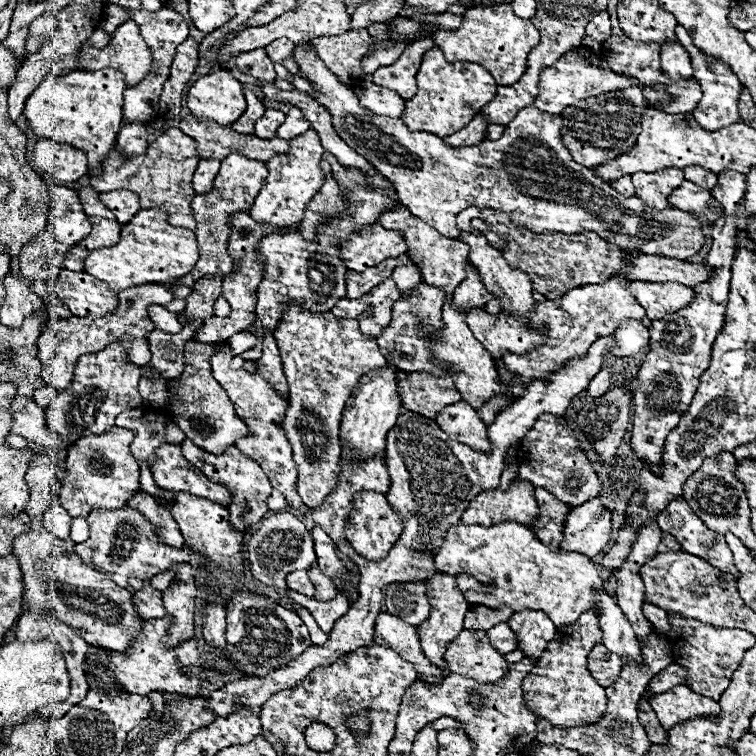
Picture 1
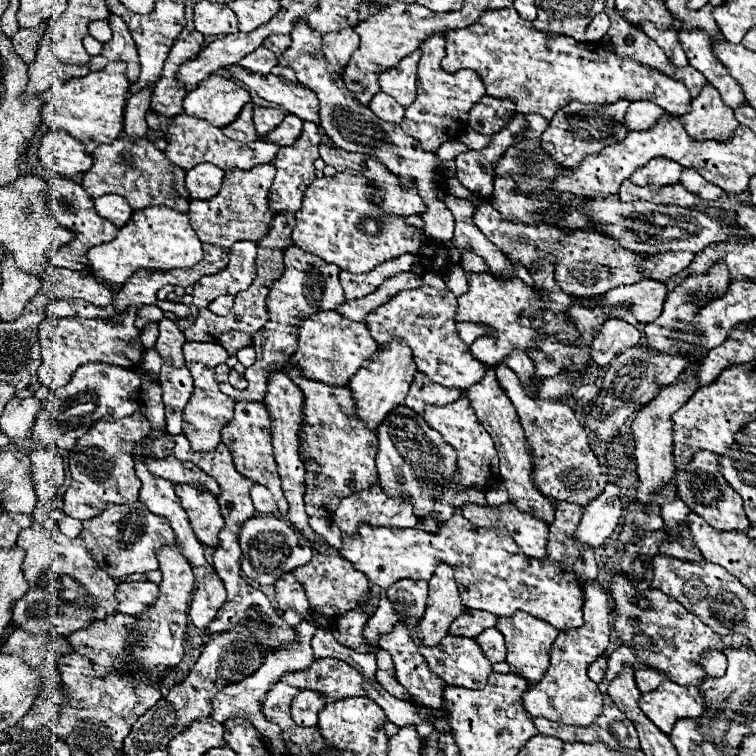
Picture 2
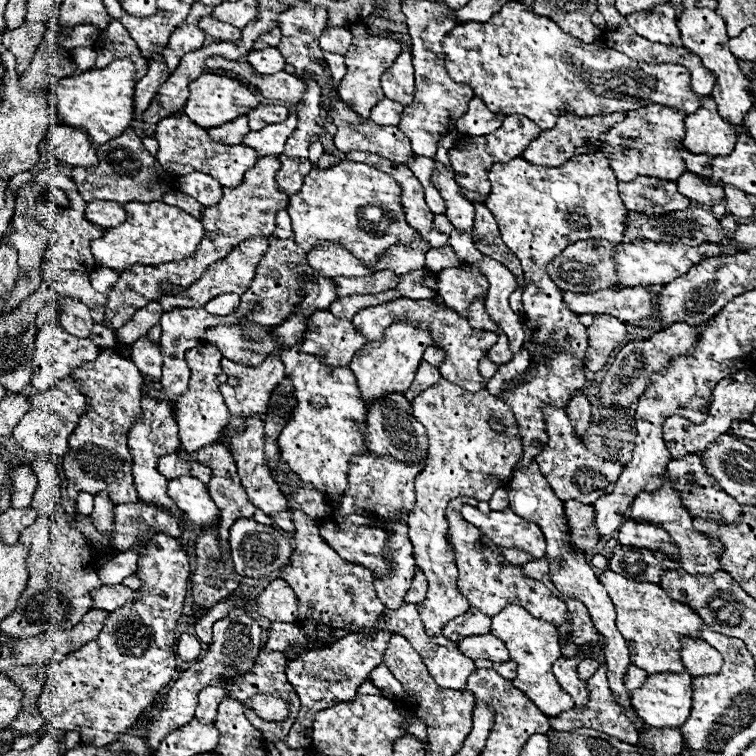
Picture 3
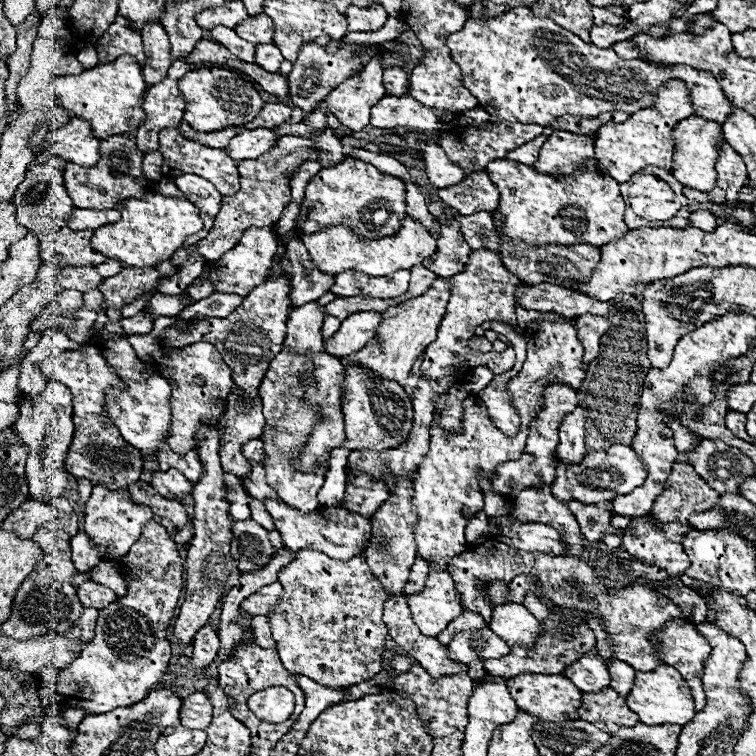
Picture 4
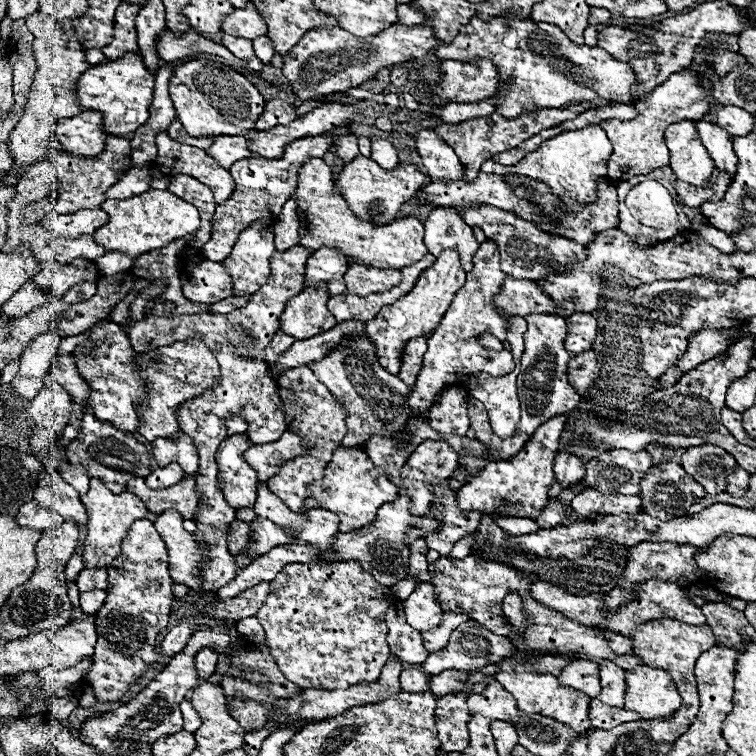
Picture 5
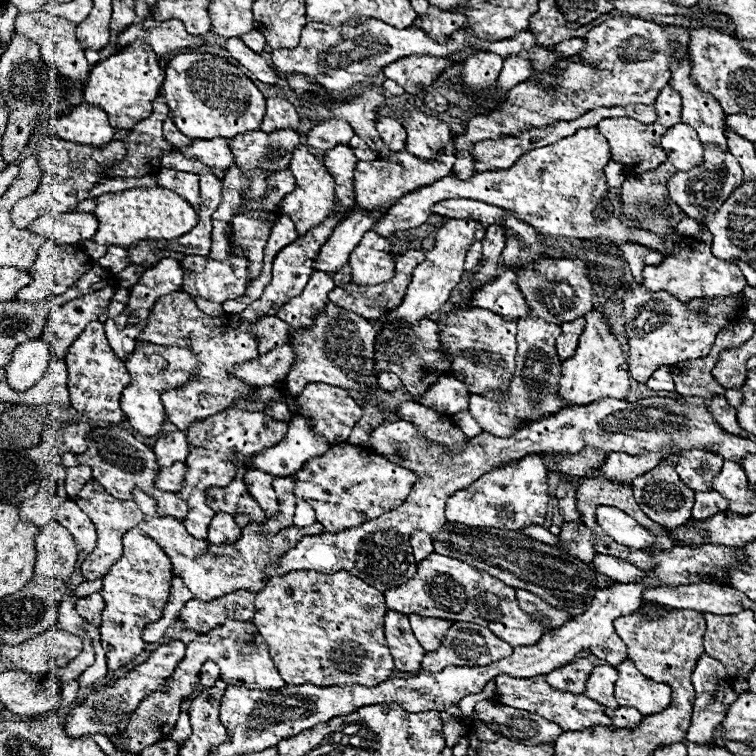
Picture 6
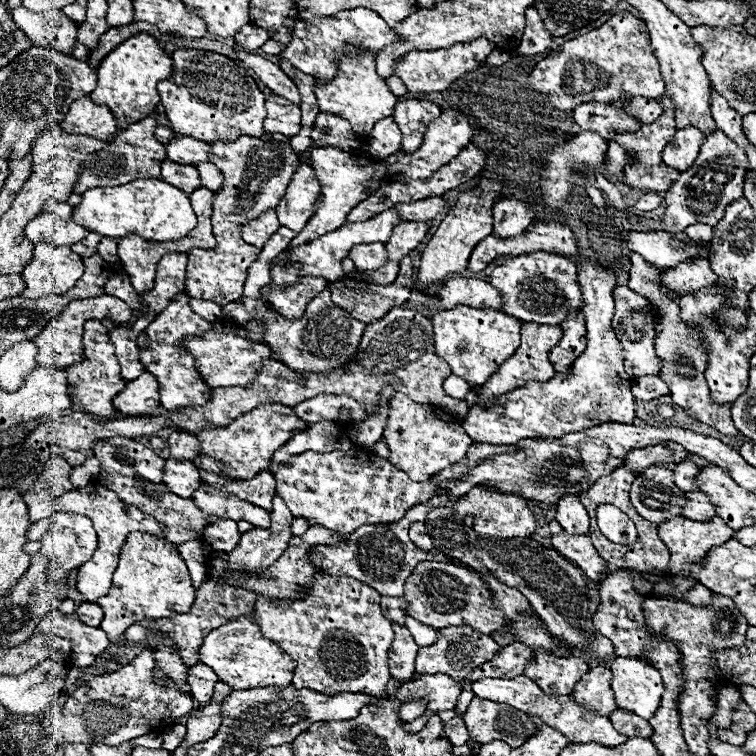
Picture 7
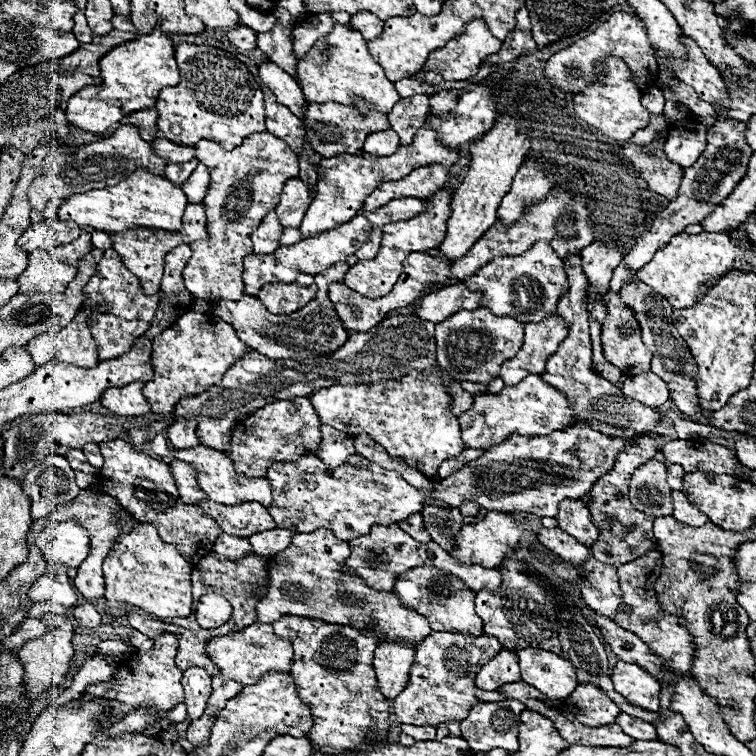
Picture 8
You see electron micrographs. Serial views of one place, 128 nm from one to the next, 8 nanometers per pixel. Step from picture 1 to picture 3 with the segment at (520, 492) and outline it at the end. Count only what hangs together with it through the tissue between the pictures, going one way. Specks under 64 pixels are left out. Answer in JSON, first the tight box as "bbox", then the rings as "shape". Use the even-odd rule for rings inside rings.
{"bbox":[462,506,546,558],"shape":[[[464,506],[462,516],[482,534],[486,534],[490,540],[504,548],[518,548],[520,552],[530,552],[530,556],[534,558],[546,556],[546,540],[538,524],[522,520],[510,508],[482,514],[476,506]]]}

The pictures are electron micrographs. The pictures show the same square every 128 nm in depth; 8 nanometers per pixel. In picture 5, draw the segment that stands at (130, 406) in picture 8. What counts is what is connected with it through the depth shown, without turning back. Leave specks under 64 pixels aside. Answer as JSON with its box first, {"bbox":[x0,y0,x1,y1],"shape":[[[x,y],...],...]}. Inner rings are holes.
{"bbox":[136,340,220,442],"shape":[[[184,340],[172,346],[162,346],[140,354],[136,358],[136,366],[140,368],[142,378],[148,382],[148,406],[142,410],[142,426],[140,434],[152,442],[162,436],[176,436],[180,432],[180,424],[176,420],[176,410],[180,404],[198,398],[202,392],[214,388],[220,380],[220,366],[214,360],[214,354],[200,340]]]}

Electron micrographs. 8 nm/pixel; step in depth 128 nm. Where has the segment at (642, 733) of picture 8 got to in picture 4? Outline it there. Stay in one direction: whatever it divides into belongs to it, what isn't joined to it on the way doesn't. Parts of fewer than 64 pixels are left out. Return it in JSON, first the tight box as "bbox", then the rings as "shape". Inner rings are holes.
{"bbox":[578,688,638,732],"shape":[[[604,688],[600,692],[582,694],[582,706],[578,708],[578,718],[592,722],[604,732],[618,732],[620,726],[634,726],[638,716],[626,708],[626,698],[614,692],[614,688]]]}

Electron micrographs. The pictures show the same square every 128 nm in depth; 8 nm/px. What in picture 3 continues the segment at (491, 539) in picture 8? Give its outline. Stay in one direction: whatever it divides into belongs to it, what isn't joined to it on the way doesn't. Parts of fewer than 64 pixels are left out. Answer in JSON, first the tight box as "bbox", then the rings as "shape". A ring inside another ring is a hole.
{"bbox":[486,152,626,464],"shape":[[[604,152],[574,156],[568,164],[558,168],[532,166],[518,158],[506,164],[494,164],[488,176],[492,192],[488,194],[486,206],[500,226],[504,244],[518,256],[526,274],[526,290],[522,294],[526,324],[524,348],[530,352],[530,358],[536,358],[538,346],[542,344],[552,348],[548,358],[540,358],[532,364],[526,382],[516,384],[504,394],[504,402],[518,420],[526,456],[524,462],[528,464],[546,444],[546,426],[540,406],[550,404],[564,408],[586,382],[584,354],[588,348],[588,328],[580,322],[578,314],[564,304],[562,290],[550,280],[546,266],[558,256],[558,252],[562,252],[562,248],[566,248],[566,244],[574,244],[574,240],[602,238],[620,244],[624,236],[626,208],[620,202],[616,188],[618,180]]]}

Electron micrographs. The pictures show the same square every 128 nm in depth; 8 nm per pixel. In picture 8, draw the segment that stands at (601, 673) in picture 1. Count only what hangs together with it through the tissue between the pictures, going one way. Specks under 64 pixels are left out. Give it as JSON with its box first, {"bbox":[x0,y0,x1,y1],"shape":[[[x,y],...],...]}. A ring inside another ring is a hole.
{"bbox":[518,648,578,698],"shape":[[[524,648],[518,652],[520,658],[520,670],[522,670],[522,680],[528,682],[530,686],[538,688],[542,694],[546,694],[548,698],[566,698],[570,696],[570,692],[578,686],[578,678],[576,678],[576,668],[570,666],[570,660],[564,660],[548,650],[538,650],[538,648]]]}

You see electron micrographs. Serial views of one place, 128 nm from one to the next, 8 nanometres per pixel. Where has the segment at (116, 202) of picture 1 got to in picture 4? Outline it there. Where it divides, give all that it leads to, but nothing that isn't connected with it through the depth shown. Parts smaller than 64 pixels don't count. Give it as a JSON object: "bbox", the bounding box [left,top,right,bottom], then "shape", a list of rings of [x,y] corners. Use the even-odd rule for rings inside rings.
{"bbox":[68,208,120,230],"shape":[[[76,208],[68,220],[68,226],[72,230],[96,230],[104,224],[112,224],[120,220],[118,210],[86,210],[86,208]]]}

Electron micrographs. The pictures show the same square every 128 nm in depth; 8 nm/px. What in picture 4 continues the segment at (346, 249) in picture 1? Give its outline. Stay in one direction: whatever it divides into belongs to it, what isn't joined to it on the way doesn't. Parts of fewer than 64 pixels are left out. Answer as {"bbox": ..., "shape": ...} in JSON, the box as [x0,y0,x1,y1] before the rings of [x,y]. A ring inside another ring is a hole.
{"bbox":[296,156,406,240],"shape":[[[348,156],[334,168],[322,168],[306,184],[304,198],[300,202],[300,214],[296,220],[296,232],[312,234],[320,232],[322,228],[342,224],[352,228],[352,232],[364,240],[376,240],[390,234],[394,236],[402,224],[402,216],[406,216],[404,190],[404,182],[400,178],[384,174],[370,164]]]}

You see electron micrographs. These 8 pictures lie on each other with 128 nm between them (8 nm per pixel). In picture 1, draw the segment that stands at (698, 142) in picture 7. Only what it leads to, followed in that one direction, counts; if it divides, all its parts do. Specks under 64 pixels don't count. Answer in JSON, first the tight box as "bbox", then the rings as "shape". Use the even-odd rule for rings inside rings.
{"bbox":[676,24,742,132],"shape":[[[678,24],[676,28],[676,36],[678,36],[678,42],[686,48],[686,52],[690,54],[692,58],[692,66],[694,66],[694,78],[698,80],[700,88],[702,88],[702,100],[698,102],[698,106],[692,110],[696,122],[708,130],[708,132],[714,132],[718,128],[726,128],[730,124],[736,124],[740,122],[740,114],[738,114],[738,100],[740,100],[740,90],[742,90],[742,84],[738,80],[738,76],[734,72],[730,72],[730,68],[726,66],[726,62],[714,58],[714,56],[708,56],[704,54],[700,48],[694,46],[690,34],[686,32],[686,28],[682,28]]]}

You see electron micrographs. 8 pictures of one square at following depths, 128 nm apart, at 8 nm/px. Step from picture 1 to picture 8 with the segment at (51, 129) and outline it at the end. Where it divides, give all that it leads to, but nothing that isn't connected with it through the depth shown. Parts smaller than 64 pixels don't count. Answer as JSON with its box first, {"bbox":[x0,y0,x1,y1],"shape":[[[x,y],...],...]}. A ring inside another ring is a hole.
{"bbox":[100,28,178,114],"shape":[[[155,28],[149,34],[138,36],[135,40],[128,41],[110,54],[102,56],[100,60],[100,92],[102,100],[118,100],[122,104],[124,114],[132,114],[138,110],[154,108],[158,100],[158,92],[166,86],[178,84],[178,66],[174,60],[174,46],[160,28]]]}

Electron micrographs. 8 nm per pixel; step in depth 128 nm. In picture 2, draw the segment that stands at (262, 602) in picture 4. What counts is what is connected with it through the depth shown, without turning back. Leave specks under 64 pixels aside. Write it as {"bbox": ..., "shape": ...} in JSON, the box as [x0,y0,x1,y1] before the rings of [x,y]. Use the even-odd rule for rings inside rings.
{"bbox":[276,574,310,616],"shape":[[[286,574],[286,576],[280,576],[278,582],[276,582],[276,604],[278,604],[278,610],[284,612],[286,608],[296,608],[302,616],[308,614],[310,610],[310,604],[308,604],[308,596],[302,588],[302,584],[298,584],[298,580],[294,578],[294,574]]]}

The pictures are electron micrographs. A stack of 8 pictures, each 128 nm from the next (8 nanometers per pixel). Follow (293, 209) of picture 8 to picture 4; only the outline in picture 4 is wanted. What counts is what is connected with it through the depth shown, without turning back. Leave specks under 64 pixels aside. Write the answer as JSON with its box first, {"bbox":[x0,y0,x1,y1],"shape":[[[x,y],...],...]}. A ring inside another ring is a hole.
{"bbox":[302,216,436,276],"shape":[[[410,216],[404,218],[404,224],[396,236],[362,240],[348,226],[334,226],[314,234],[304,234],[302,242],[308,250],[310,260],[318,266],[318,270],[326,274],[340,274],[352,270],[352,272],[362,272],[366,276],[388,276],[390,272],[410,270],[436,252],[436,240],[430,236],[430,232],[426,232],[426,228],[420,222],[412,220]]]}

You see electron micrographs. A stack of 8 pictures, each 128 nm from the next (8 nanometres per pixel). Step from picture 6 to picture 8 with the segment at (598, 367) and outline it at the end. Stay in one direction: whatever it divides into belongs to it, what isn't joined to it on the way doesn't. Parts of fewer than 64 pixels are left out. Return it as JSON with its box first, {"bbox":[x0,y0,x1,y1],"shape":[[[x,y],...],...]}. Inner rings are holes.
{"bbox":[460,242,622,448],"shape":[[[592,242],[582,250],[580,258],[582,258],[582,270],[588,278],[588,290],[586,290],[588,312],[594,316],[598,324],[602,324],[606,318],[606,304],[602,296],[608,292],[612,272],[622,260],[620,246],[614,242],[610,244]],[[528,376],[516,386],[506,386],[498,394],[484,394],[484,396],[474,396],[474,404],[468,412],[460,416],[460,428],[462,428],[462,440],[466,448],[490,448],[494,444],[500,444],[502,440],[510,438],[512,434],[520,436],[548,436],[550,432],[556,430],[566,430],[574,426],[574,404],[568,402],[566,394],[560,392],[558,388],[546,384],[540,376]]]}

